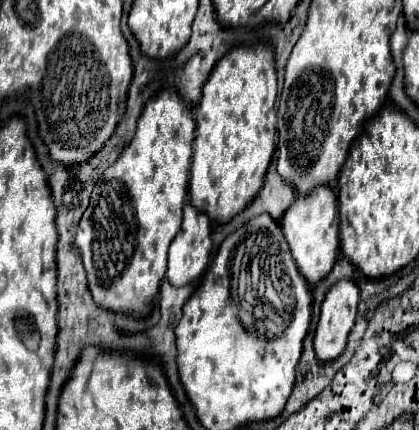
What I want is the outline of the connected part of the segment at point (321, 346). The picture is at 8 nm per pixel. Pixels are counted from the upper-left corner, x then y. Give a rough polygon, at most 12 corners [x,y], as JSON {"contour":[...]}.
{"contour":[[340,279],[326,293],[314,337],[324,363],[344,351],[360,291]]}

